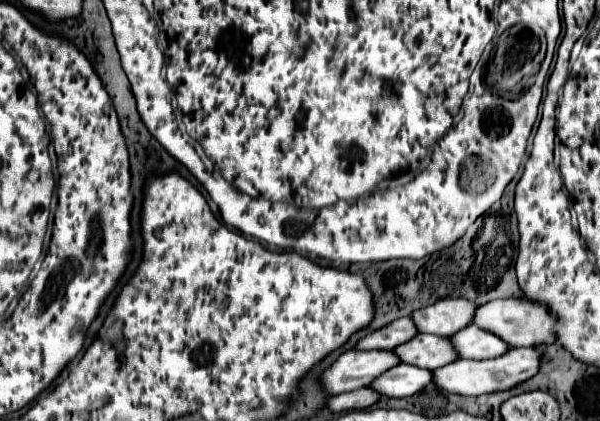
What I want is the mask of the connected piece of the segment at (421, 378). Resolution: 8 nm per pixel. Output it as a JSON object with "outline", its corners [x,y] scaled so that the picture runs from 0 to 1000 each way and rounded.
{"outline":[[[668,862],[658,876],[638,886],[632,905],[618,910],[618,919],[625,929],[632,924],[638,943],[682,943],[705,929],[715,910],[718,910],[718,881]]]}

